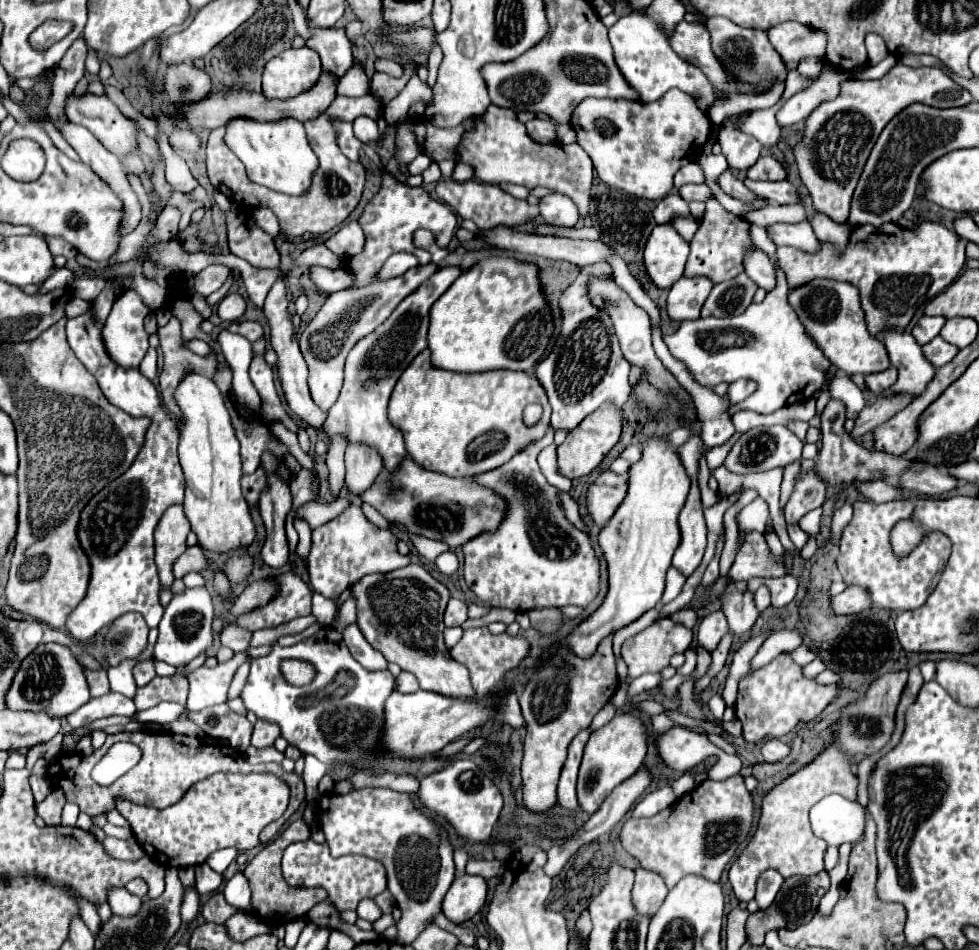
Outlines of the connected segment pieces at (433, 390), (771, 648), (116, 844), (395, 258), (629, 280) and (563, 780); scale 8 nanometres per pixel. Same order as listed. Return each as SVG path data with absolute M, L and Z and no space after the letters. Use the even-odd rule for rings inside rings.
M424 350L412 360L408 370L404 370L396 382L388 404L388 420L392 426L402 430L404 440L408 436L406 452L418 466L446 476L476 476L508 462L508 458L520 452L524 442L542 438L546 426L550 424L550 410L552 408L548 406L544 388L532 374L512 370L494 370L488 374L444 374L444 370L432 370L430 354ZM526 404L540 404L544 410L542 420L534 426L524 426L522 422L522 410Z
M782 628L774 632L760 648L760 652L752 660L752 670L768 664L772 658L776 658L782 652L792 652L802 644L802 634L796 628Z
M104 838L102 842L106 854L110 854L112 858L118 860L138 860L140 856L144 856L142 846L130 838L130 840L118 840L118 838Z
M400 252L400 254L392 254L386 264L380 268L380 272L376 274L378 280L388 280L388 278L394 278L394 276L400 276L402 272L406 272L408 268L416 266L418 260L412 256L412 254L406 254L406 252Z
M612 250L612 256L608 258L608 264L616 270L616 284L618 284L640 308L644 308L644 310L648 312L650 322L652 322L652 328L660 326L660 314L658 314L656 304L646 296L646 292L642 290L642 286L638 284L638 280L630 274L626 262L624 262L622 258L618 258L618 252Z
M584 728L574 736L574 740L570 742L570 748L568 748L568 758L566 758L562 774L560 774L558 804L562 804L568 810L578 808L578 802L576 802L576 776L578 776L578 766L580 766L580 760L582 760L582 750L584 750L590 734L592 734L592 730Z

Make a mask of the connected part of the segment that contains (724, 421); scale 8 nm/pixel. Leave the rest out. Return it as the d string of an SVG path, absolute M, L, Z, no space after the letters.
M656 328L656 330L652 330L652 342L654 342L654 350L656 350L656 356L662 360L662 364L676 376L676 380L692 394L692 398L694 398L694 402L696 402L696 410L698 410L698 420L702 422L702 438L704 438L704 444L706 444L706 448L712 448L712 446L720 446L720 444L724 444L732 434L734 434L734 424L732 424L732 416L730 416L730 412L728 412L728 408L730 408L730 402L728 402L728 396L724 394L724 396L720 396L720 394L716 394L712 388L708 388L708 386L702 386L702 384L698 384L696 380L694 380L694 376L688 372L688 368L680 362L680 360L676 360L672 354L670 354L670 350L668 350L668 346L662 342L662 334L660 334L660 328Z

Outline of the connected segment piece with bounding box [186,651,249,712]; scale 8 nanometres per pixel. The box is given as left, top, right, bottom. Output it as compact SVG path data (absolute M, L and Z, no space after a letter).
M243 651L235 653L232 659L224 664L218 664L216 668L200 666L194 672L190 672L188 674L190 692L188 692L188 700L186 700L188 710L198 712L208 706L226 702L228 688L230 688L230 682L234 678L236 670L248 661L249 657L246 651Z

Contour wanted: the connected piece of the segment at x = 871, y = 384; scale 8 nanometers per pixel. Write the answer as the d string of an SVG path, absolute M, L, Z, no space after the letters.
M888 368L884 372L876 372L876 374L868 374L864 376L864 384L866 388L872 392L872 394L880 394L880 392L886 392L894 382L896 382L898 374L896 374L896 368Z

